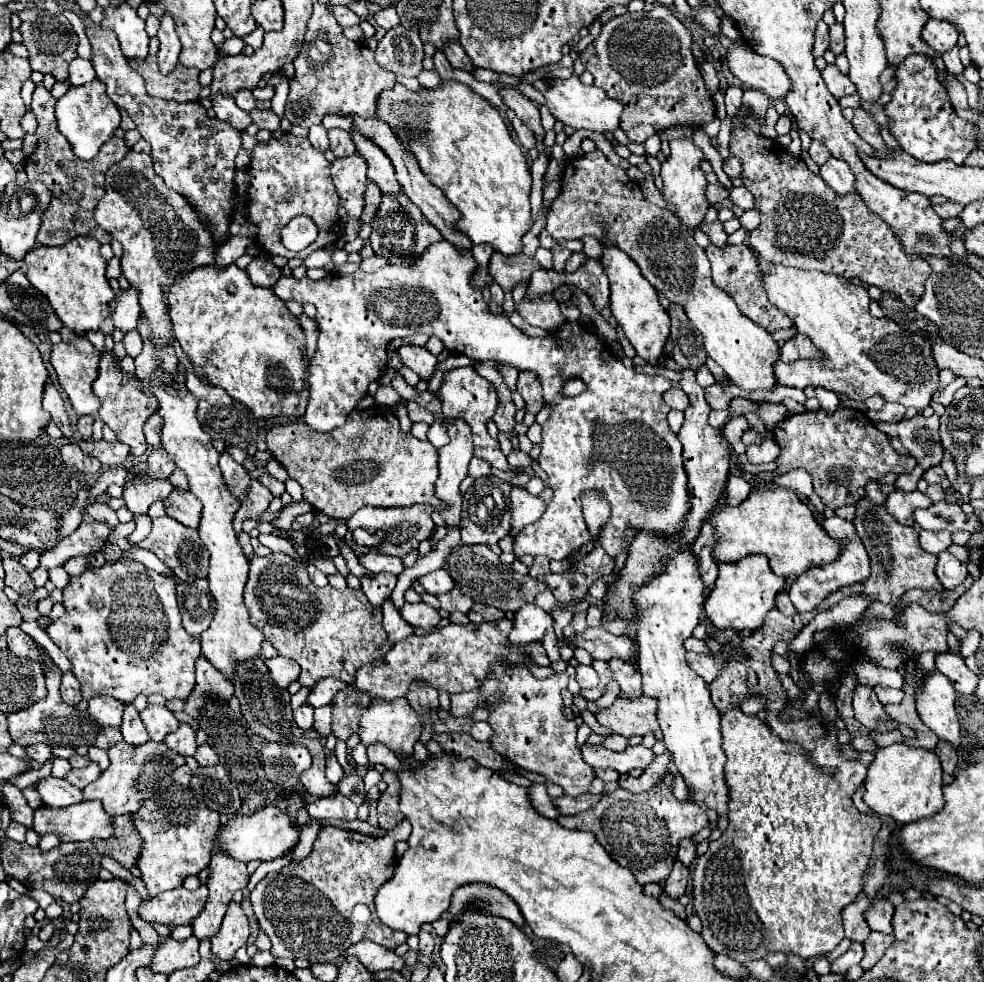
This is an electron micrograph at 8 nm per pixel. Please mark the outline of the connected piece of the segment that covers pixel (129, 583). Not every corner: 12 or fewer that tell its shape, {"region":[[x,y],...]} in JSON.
{"region":[[86,569],[48,625],[82,697],[188,699],[178,579]]}

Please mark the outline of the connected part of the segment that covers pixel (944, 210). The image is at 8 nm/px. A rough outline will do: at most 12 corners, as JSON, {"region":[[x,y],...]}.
{"region":[[934,203],[934,211],[942,217],[958,217],[964,207],[960,203]]}

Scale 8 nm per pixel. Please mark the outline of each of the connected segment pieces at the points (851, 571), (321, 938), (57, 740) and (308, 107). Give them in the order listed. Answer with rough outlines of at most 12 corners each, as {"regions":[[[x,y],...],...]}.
{"regions":[[[828,517],[822,527],[848,545],[836,563],[816,567],[790,585],[798,613],[830,593],[864,583],[870,561],[850,521]],[[338,827],[266,875],[250,901],[274,957],[336,963],[364,939],[396,949],[374,895],[394,845]],[[60,669],[48,695],[8,715],[14,743],[96,743],[102,725],[62,701]],[[314,3],[284,117],[376,117],[396,83]]]}

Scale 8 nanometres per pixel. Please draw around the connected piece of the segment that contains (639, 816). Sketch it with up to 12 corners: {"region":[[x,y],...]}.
{"region":[[656,783],[618,787],[592,811],[560,815],[594,831],[640,885],[670,875],[678,843],[708,817]]}

